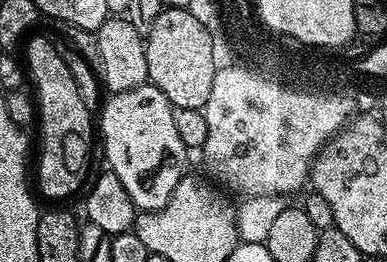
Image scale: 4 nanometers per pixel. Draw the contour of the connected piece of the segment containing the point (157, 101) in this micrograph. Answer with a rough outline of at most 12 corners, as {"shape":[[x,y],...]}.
{"shape":[[149,83],[107,96],[100,137],[135,210],[187,172],[174,110]]}

